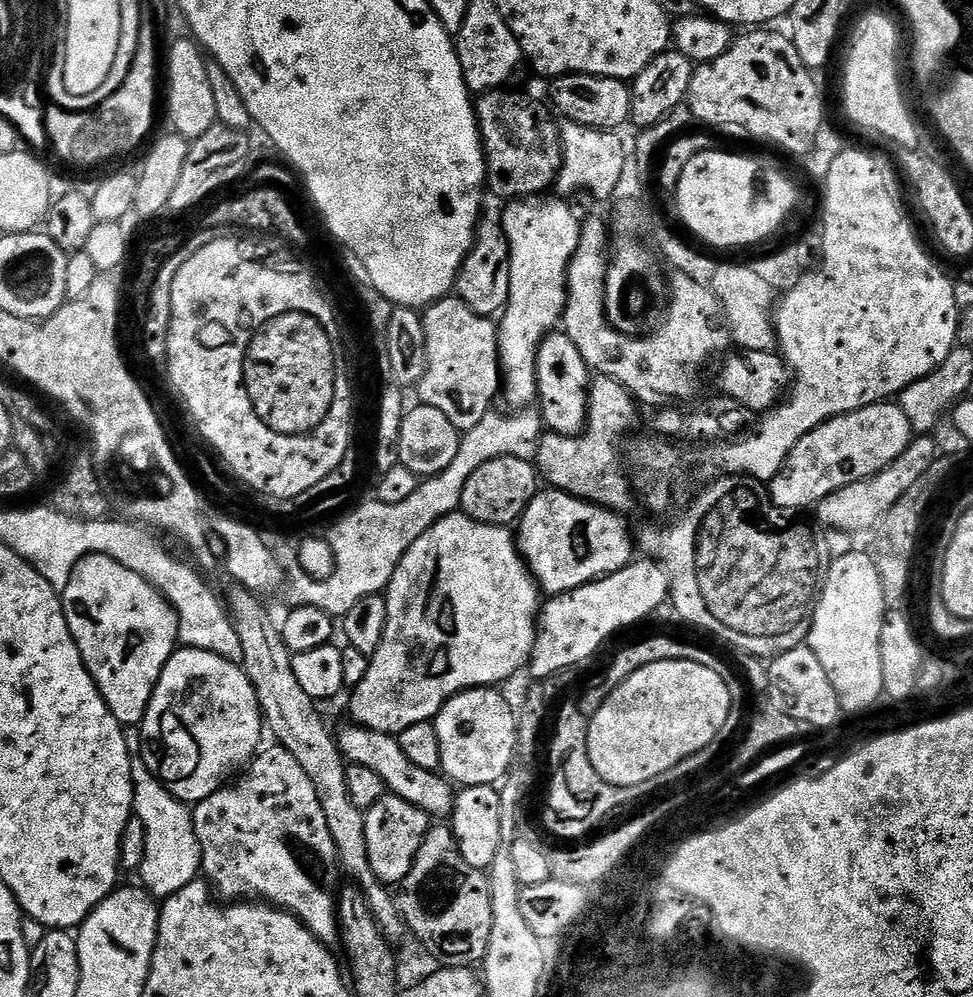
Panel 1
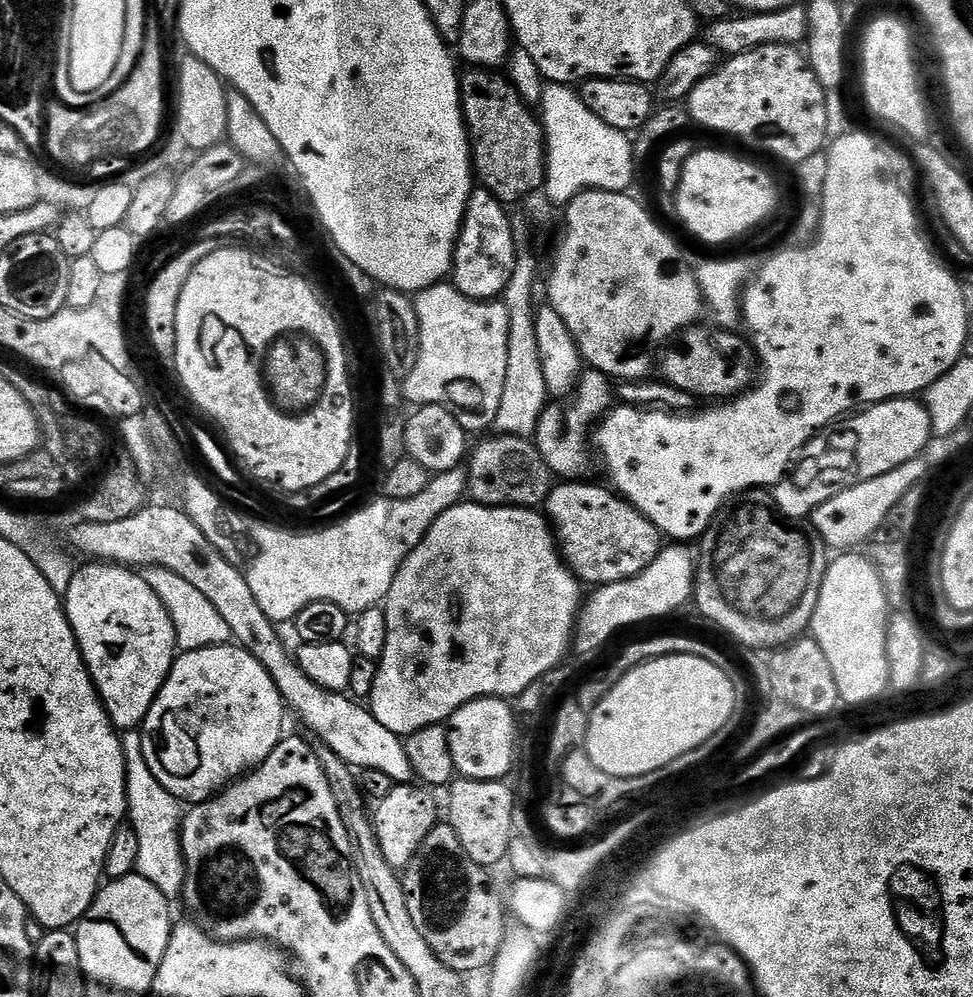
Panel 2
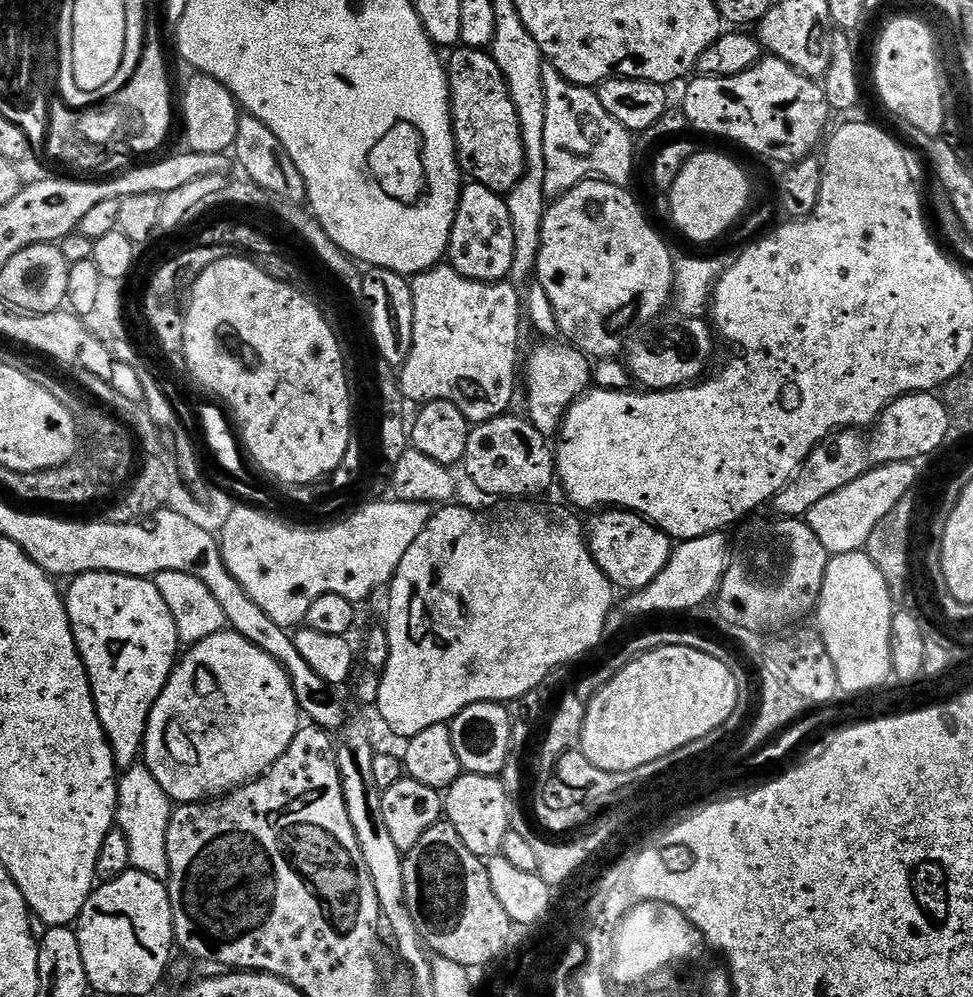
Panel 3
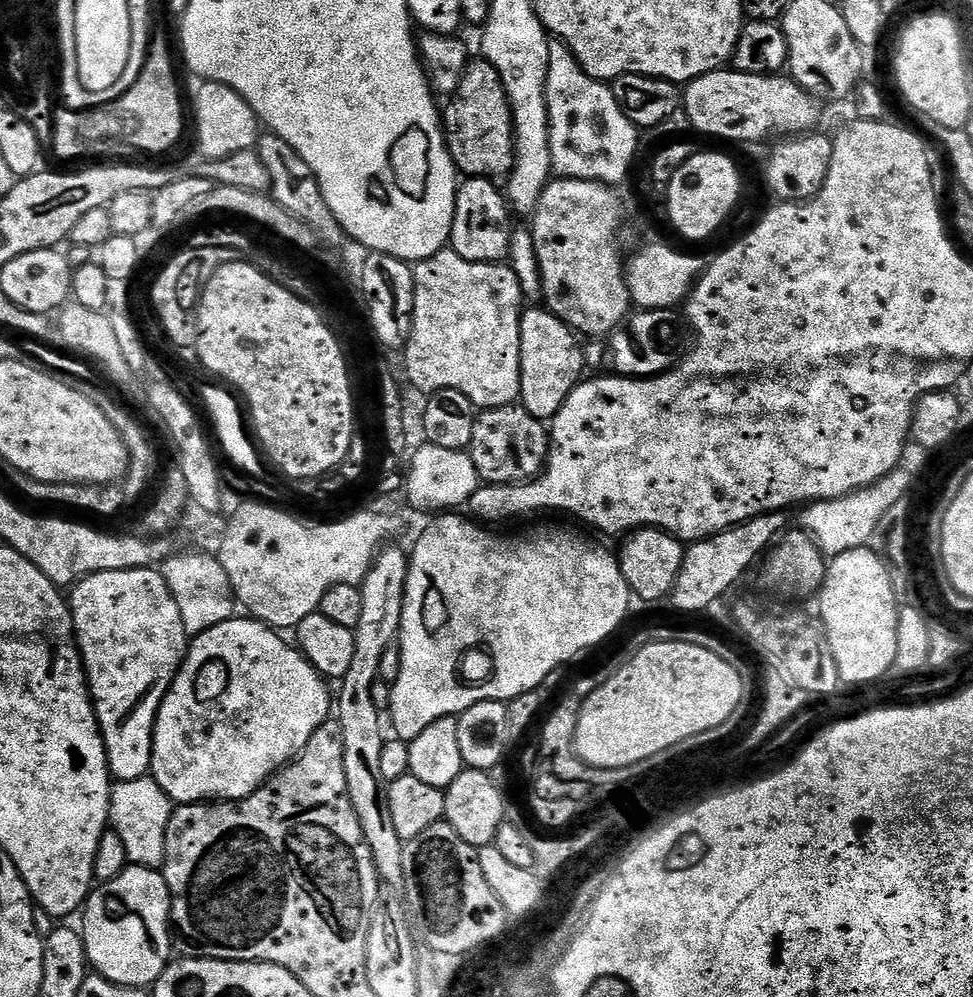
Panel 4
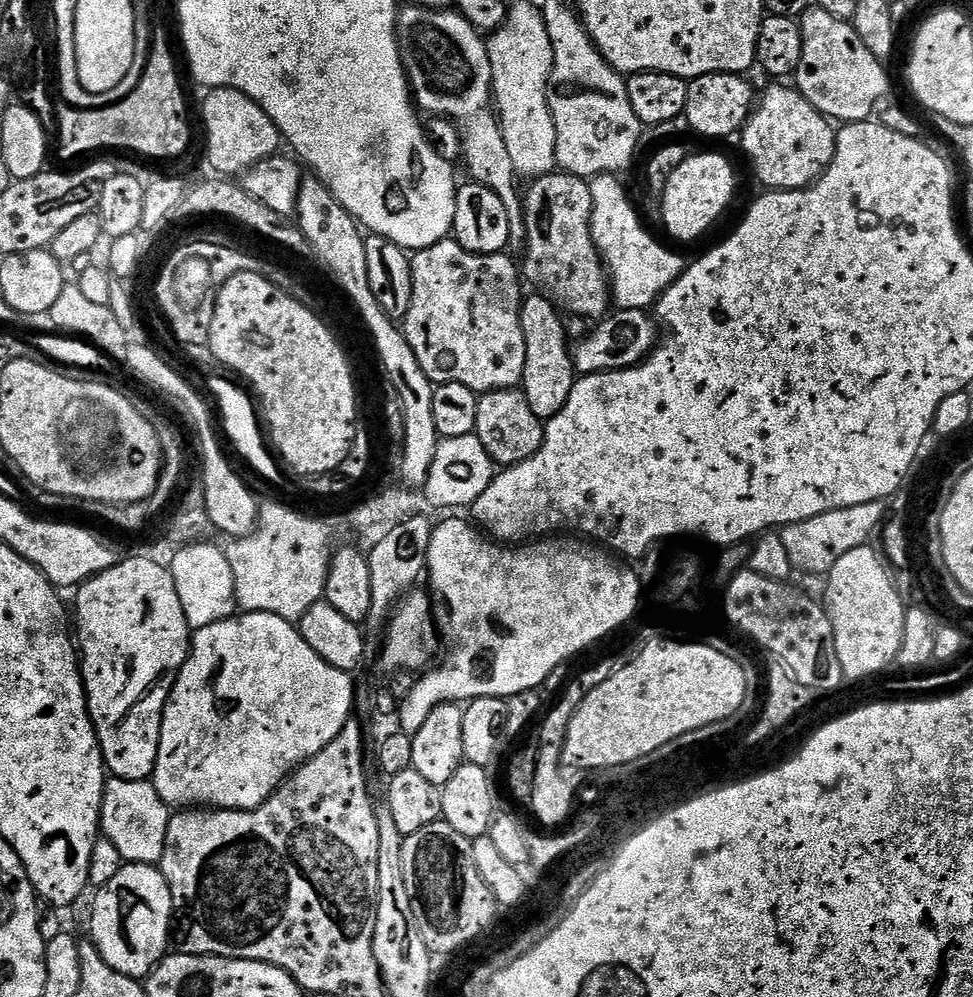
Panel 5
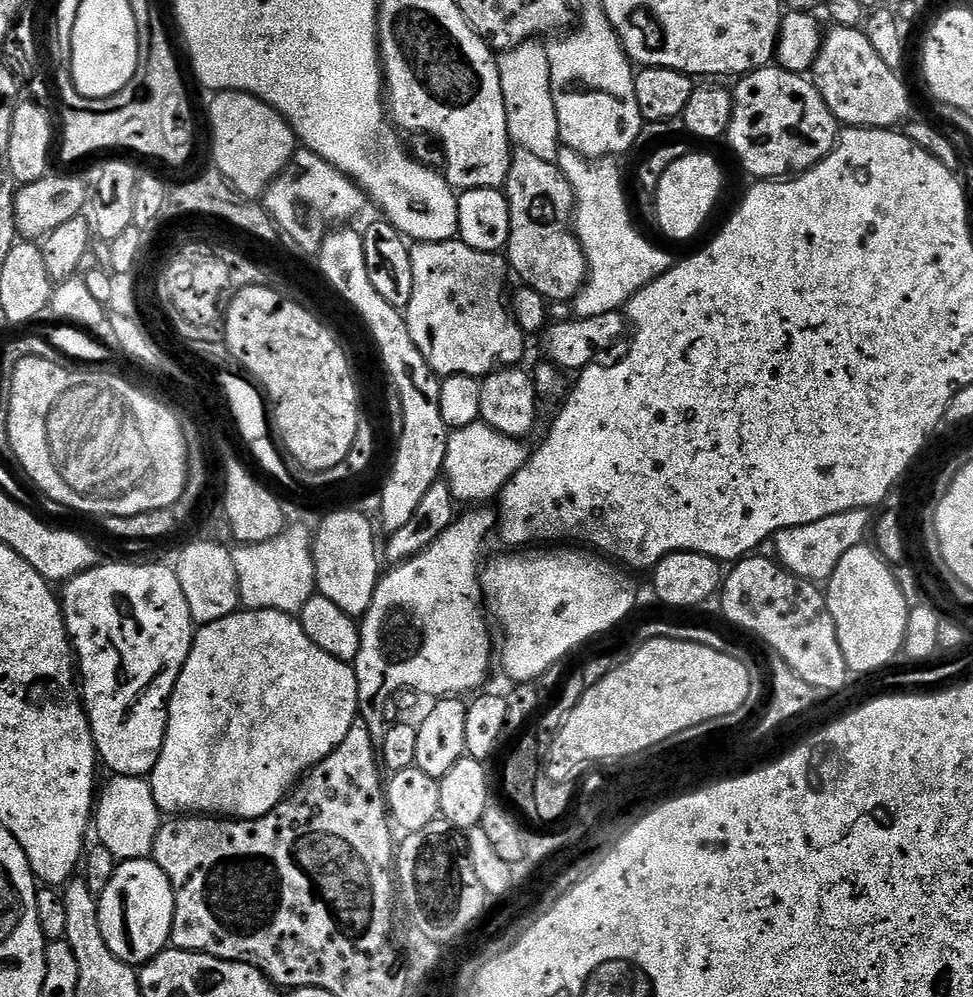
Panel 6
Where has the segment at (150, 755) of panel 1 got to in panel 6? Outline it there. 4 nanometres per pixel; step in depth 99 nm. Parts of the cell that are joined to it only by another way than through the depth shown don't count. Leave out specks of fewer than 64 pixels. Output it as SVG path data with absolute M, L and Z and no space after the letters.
M237 610L232 615L222 618L218 622L210 622L203 625L195 633L192 649L186 658L186 666L182 666L182 674L178 678L178 682L172 691L172 697L168 700L168 725L166 726L166 734L164 735L164 745L162 746L162 754L158 758L158 762L154 766L154 770L150 773L150 783L154 790L154 802L158 802L161 813L167 814L172 818L184 818L189 814L203 814L208 818L231 818L233 820L257 820L260 816L270 814L270 810L274 810L283 802L285 796L296 787L298 781L318 762L322 762L333 752L342 742L342 738L346 738L346 734L350 734L350 726L357 723L358 720L358 682L356 681L356 669L352 664L342 662L338 658L334 658L330 654L326 654L326 650L322 650L318 646L314 646L314 642L310 642L310 638L306 638L306 630L302 630L299 619L295 615L287 612L275 612L274 610Z

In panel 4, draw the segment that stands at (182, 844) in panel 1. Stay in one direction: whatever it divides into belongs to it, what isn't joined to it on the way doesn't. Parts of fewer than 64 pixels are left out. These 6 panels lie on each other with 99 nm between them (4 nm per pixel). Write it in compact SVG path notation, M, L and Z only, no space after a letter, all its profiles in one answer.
M151 775L137 780L119 781L112 789L112 805L108 811L111 831L122 838L126 845L129 865L138 868L164 867L166 854L166 830L170 826L170 818L174 811L174 801L158 786Z

